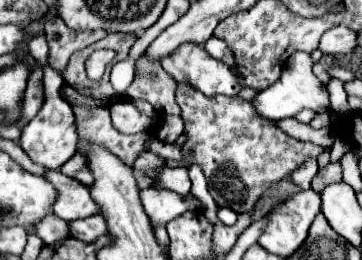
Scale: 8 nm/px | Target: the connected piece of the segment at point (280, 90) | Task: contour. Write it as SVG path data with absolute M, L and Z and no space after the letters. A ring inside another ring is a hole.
M296 51L292 53L292 57L288 59L288 63L282 69L282 77L268 89L260 91L254 99L252 99L252 107L254 111L264 117L264 119L284 119L284 117L294 117L300 109L314 109L316 113L324 113L330 109L330 101L328 101L328 91L324 87L320 87L320 81L312 75L312 55L304 53L304 51Z

